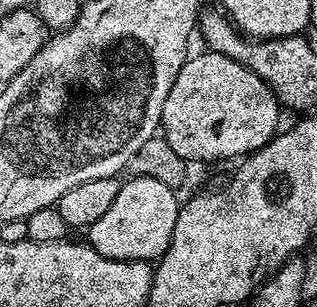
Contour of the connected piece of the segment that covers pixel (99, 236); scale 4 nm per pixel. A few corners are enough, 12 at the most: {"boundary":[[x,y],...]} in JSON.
{"boundary":[[125,179],[86,229],[111,260],[159,261],[174,238],[177,189]]}

